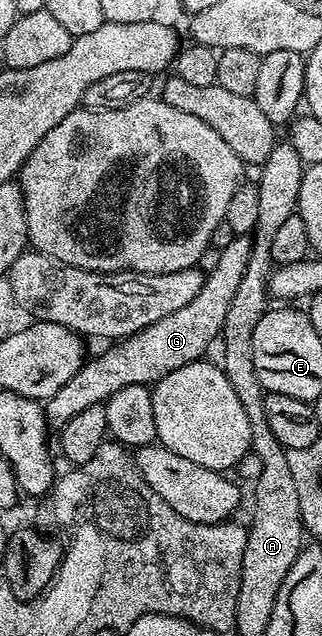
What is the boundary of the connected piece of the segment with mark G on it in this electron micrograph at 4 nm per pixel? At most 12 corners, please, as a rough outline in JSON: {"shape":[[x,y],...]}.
{"shape":[[249,237],[220,250],[187,306],[107,345],[45,399],[60,432],[120,388],[199,361],[221,335]]}

